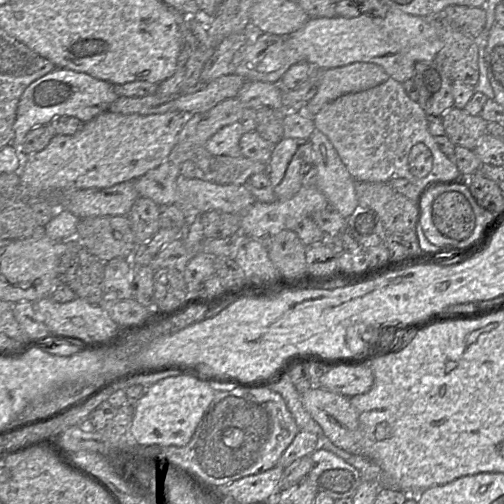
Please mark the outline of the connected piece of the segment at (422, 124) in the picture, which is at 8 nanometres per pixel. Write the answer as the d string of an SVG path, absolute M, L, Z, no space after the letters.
M388 78L385 82L374 88L358 93L346 94L336 98L333 101L326 103L312 117L312 121L315 130L321 132L323 135L327 137L329 142L336 150L338 156L340 157L347 171L355 181L387 183L391 179L404 178L407 181L409 181L412 185L416 186L417 189L419 189L432 180L448 180L455 177L462 177L454 161L446 157L441 152L441 150L435 142L434 137L429 133L427 129L426 114L424 113L424 111L421 109L417 102L411 101L407 97L403 90L402 83L399 83L394 79Z

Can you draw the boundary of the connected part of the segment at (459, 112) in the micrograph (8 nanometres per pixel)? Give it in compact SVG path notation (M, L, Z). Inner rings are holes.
M455 107L442 116L445 135L456 145L473 150L486 134L487 122L480 116L473 116L465 109Z

